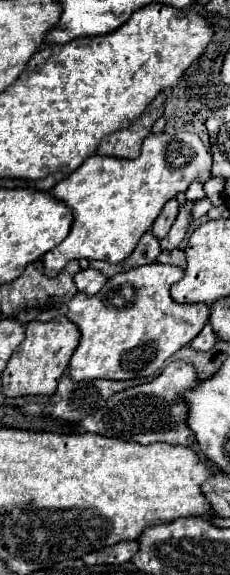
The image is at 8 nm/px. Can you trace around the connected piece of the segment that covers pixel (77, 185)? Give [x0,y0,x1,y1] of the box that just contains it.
[44,133,212,277]

